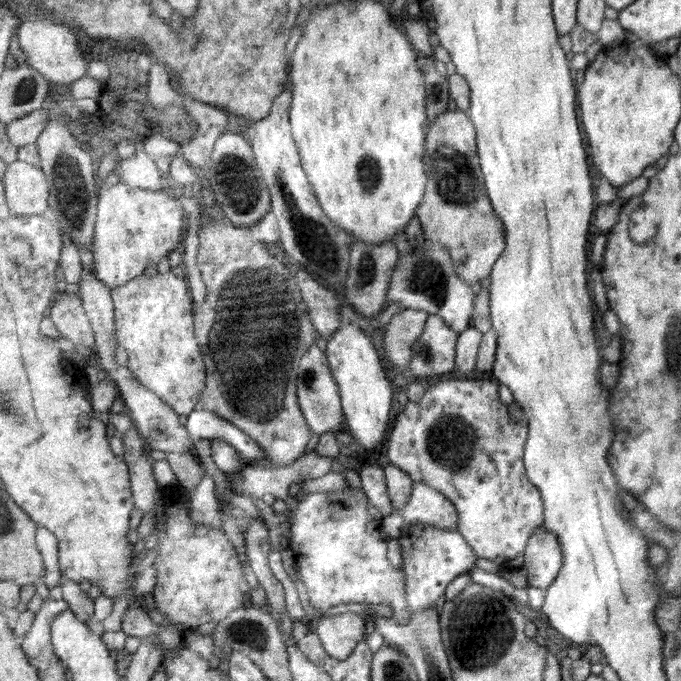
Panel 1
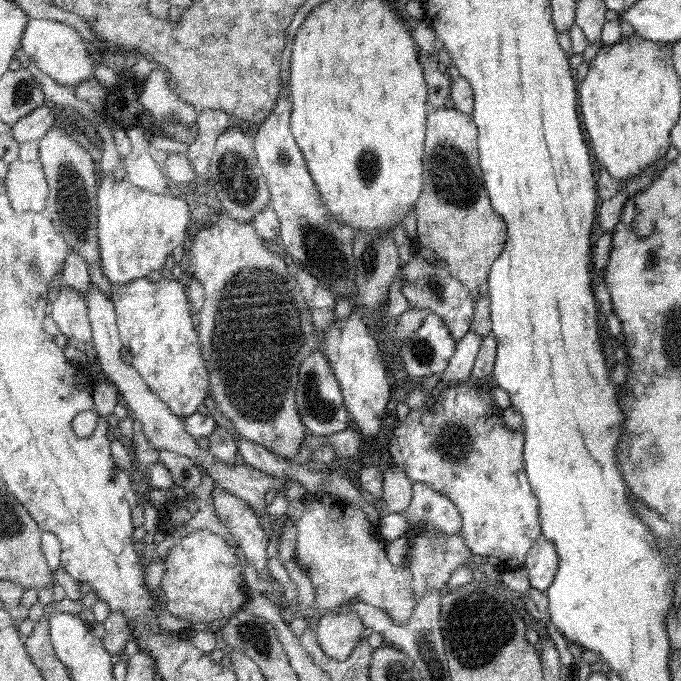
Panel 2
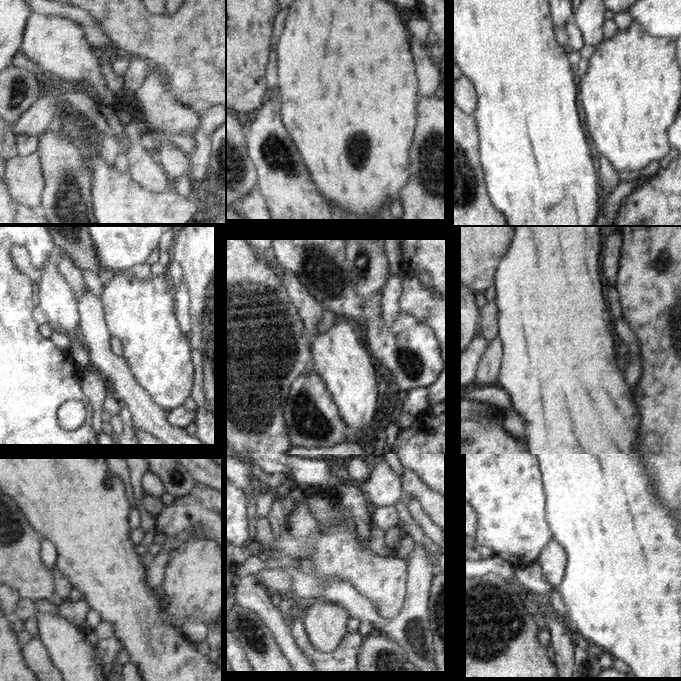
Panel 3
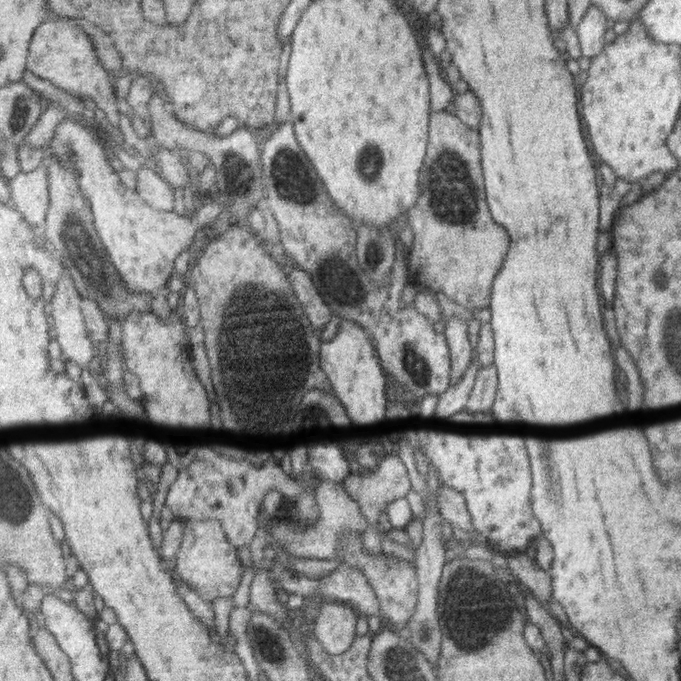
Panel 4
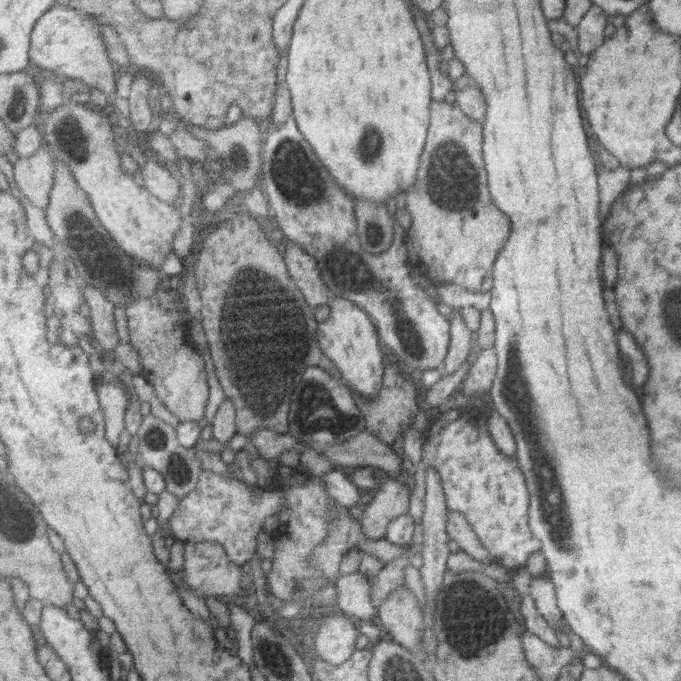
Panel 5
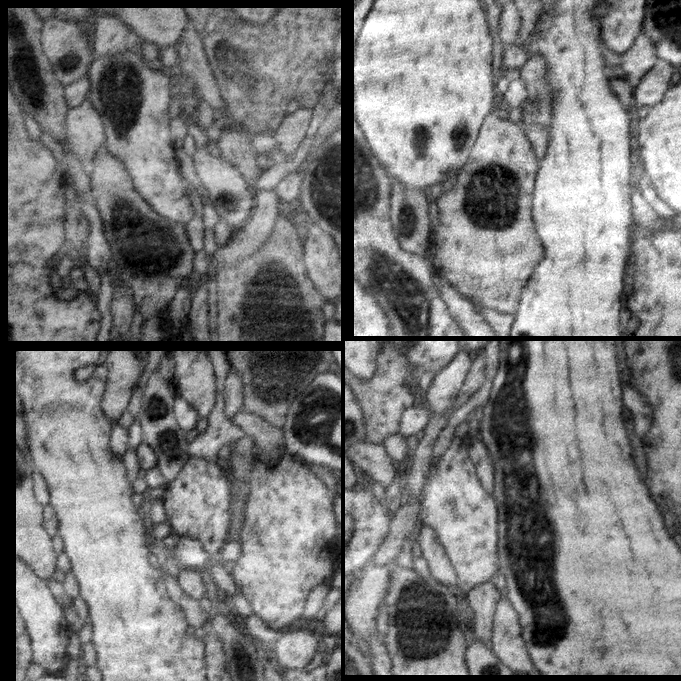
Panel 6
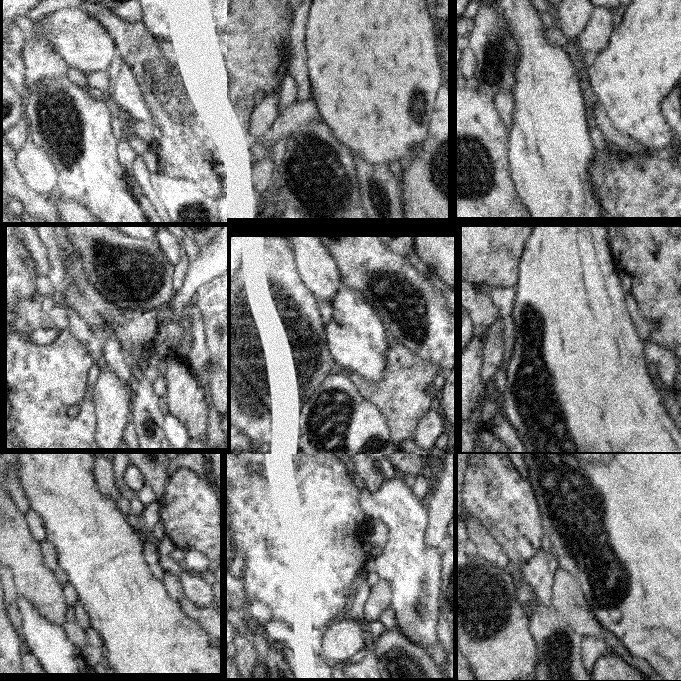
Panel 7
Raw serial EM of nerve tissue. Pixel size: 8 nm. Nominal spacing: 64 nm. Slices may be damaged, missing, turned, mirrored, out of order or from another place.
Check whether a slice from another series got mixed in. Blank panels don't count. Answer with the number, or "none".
none

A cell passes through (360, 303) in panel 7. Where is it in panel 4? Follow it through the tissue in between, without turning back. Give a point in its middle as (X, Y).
(355, 369)

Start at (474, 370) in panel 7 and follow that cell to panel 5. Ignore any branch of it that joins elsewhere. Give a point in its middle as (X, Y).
(461, 334)

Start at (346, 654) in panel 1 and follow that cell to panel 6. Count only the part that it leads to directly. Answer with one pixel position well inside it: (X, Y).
(296, 650)

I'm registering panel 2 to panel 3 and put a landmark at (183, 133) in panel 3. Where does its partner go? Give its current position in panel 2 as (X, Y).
(186, 137)

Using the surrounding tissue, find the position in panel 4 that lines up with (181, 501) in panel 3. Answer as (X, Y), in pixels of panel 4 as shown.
(186, 471)

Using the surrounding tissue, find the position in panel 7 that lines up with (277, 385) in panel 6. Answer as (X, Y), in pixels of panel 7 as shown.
(260, 402)

